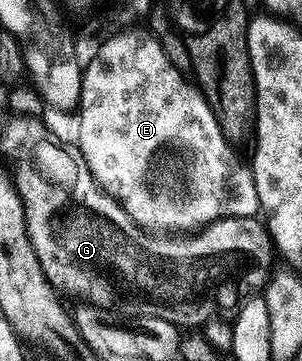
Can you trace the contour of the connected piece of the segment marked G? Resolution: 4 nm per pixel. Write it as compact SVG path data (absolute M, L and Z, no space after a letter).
M66 148L62 149L61 155L57 159L57 166L61 167L61 176L63 177L63 201L55 209L55 213L49 217L49 221L51 221L49 225L39 225L37 219L28 219L28 221L33 221L33 227L27 227L27 229L33 229L33 231L39 231L39 237L34 237L31 240L33 243L33 251L37 251L37 259L41 263L43 273L47 277L47 282L55 286L56 290L62 291L64 294L66 294L65 292L76 293L79 299L93 305L98 305L100 309L120 309L123 315L127 317L156 317L157 319L171 321L176 327L199 327L202 326L199 324L207 317L207 281L215 281L211 285L211 301L219 309L232 308L231 310L234 310L240 304L241 299L246 298L252 291L259 291L264 288L269 276L267 263L271 257L270 252L272 253L273 247L269 242L269 234L262 220L256 219L255 217L222 217L221 220L215 221L211 225L205 225L202 229L192 232L190 235L160 235L155 241L147 241L148 230L134 221L120 207L118 201L114 197L110 197L96 183L95 177L89 171L87 164L76 156L74 152L68 151Z

